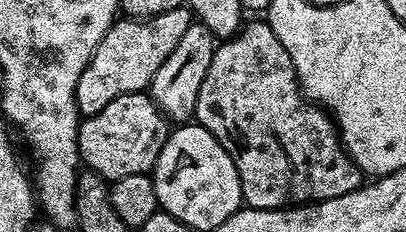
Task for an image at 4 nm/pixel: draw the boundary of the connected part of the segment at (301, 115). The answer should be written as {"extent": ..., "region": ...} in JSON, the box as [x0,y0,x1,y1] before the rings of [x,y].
{"extent":[194,19,362,208],"region":[[[249,19],[232,39],[217,43],[210,58],[210,70],[206,70],[206,78],[202,78],[202,90],[198,90],[194,120],[210,130],[226,154],[230,154],[238,170],[243,203],[249,208],[291,208],[314,204],[350,194],[361,187],[362,173],[348,157],[335,120],[325,109],[309,102],[301,92],[290,54],[286,54],[286,46],[278,42],[278,34],[270,30],[267,19]]]}

